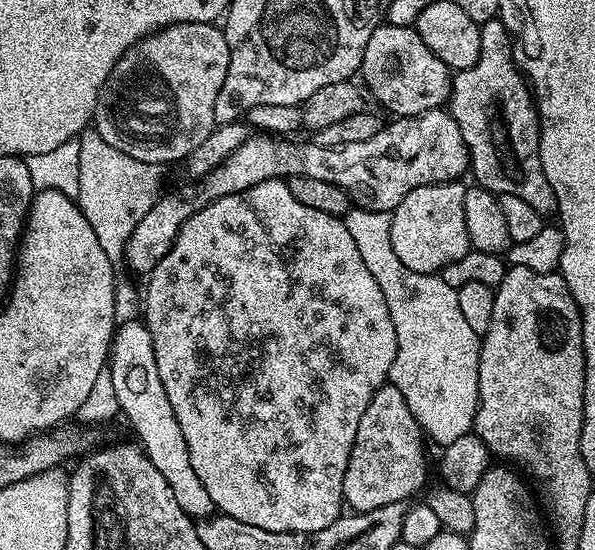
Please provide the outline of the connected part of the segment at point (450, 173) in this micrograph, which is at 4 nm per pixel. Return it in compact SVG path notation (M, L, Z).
M444 109L427 111L421 115L396 117L393 123L385 122L374 137L367 141L350 141L346 145L318 145L314 141L308 143L291 143L288 137L275 137L263 134L249 136L222 163L199 180L199 187L194 185L185 189L184 193L163 194L151 211L142 217L135 226L123 262L136 275L147 277L162 261L173 247L177 234L185 221L194 212L201 211L206 205L222 197L244 192L262 181L283 179L294 175L315 177L318 181L330 181L330 185L338 185L348 194L349 200L357 208L370 211L392 212L410 193L419 187L431 183L455 183L469 174L468 150L466 141L462 141L462 129L458 129L458 121Z

